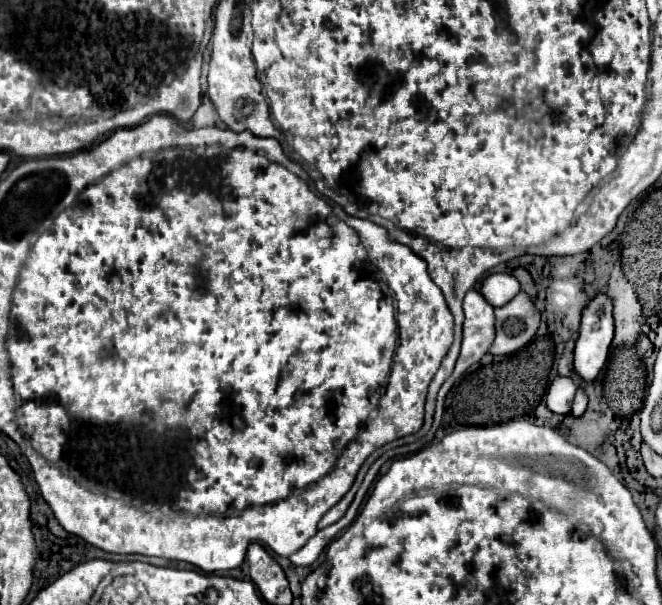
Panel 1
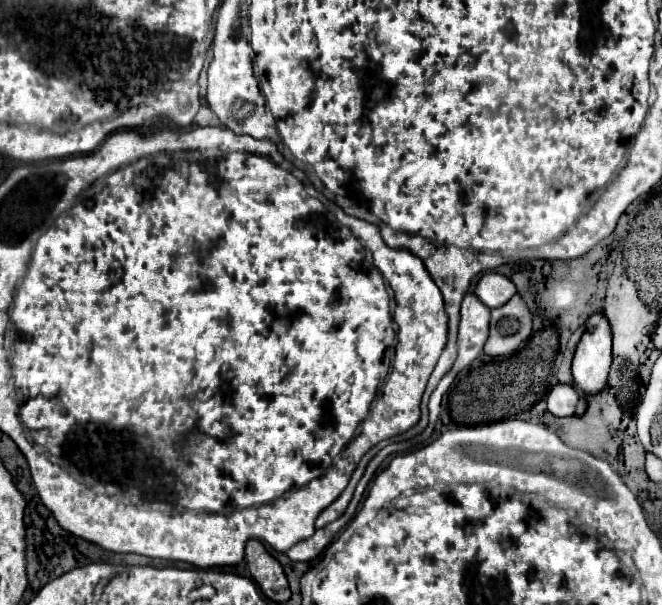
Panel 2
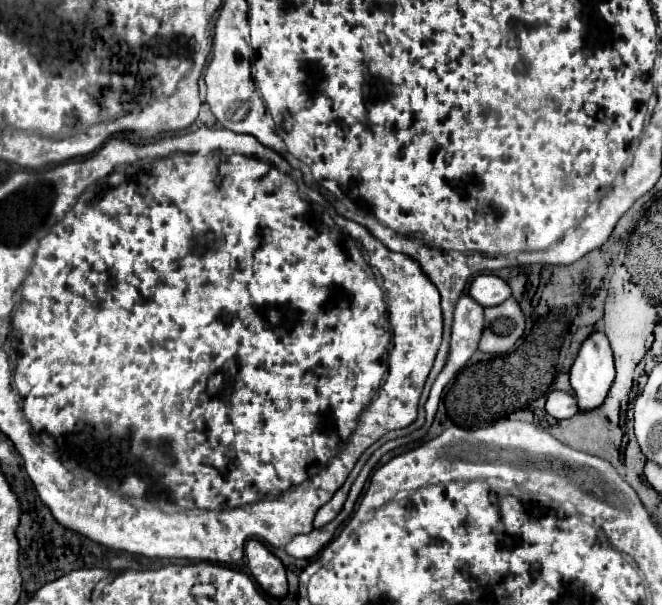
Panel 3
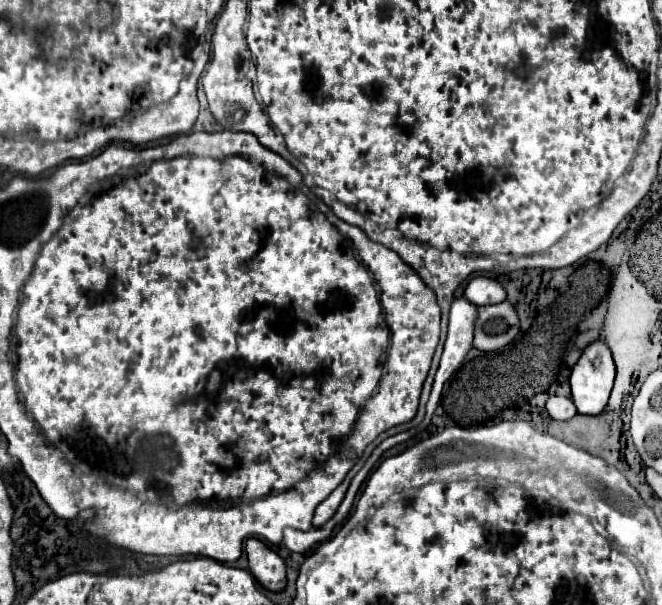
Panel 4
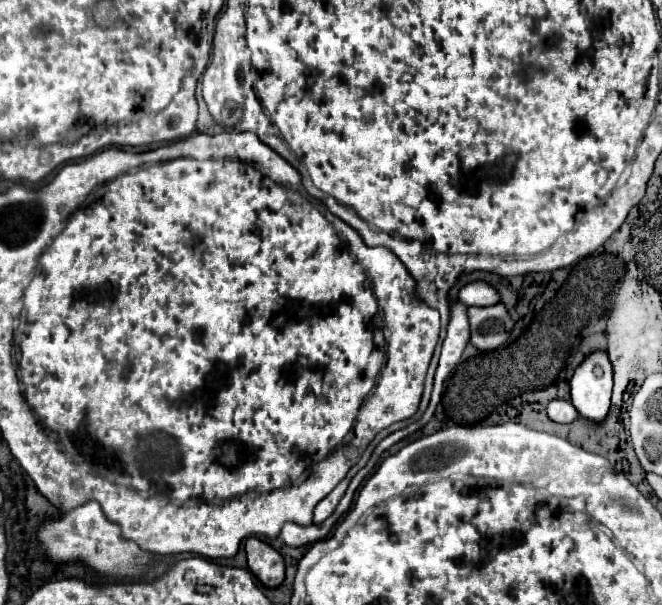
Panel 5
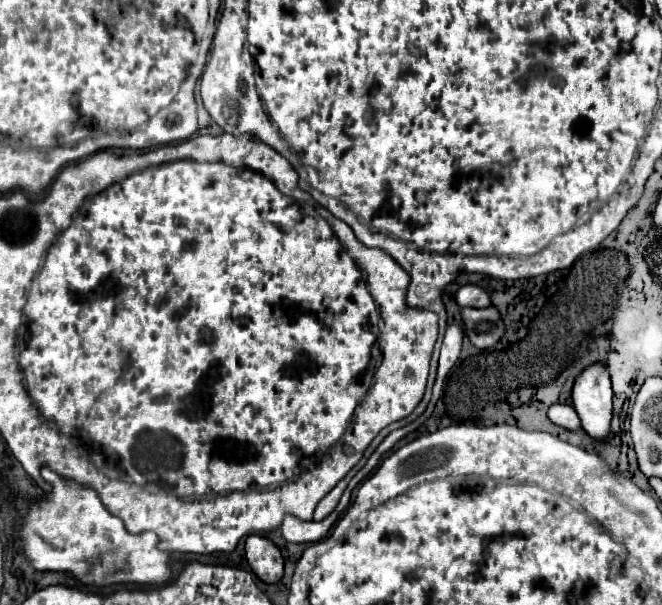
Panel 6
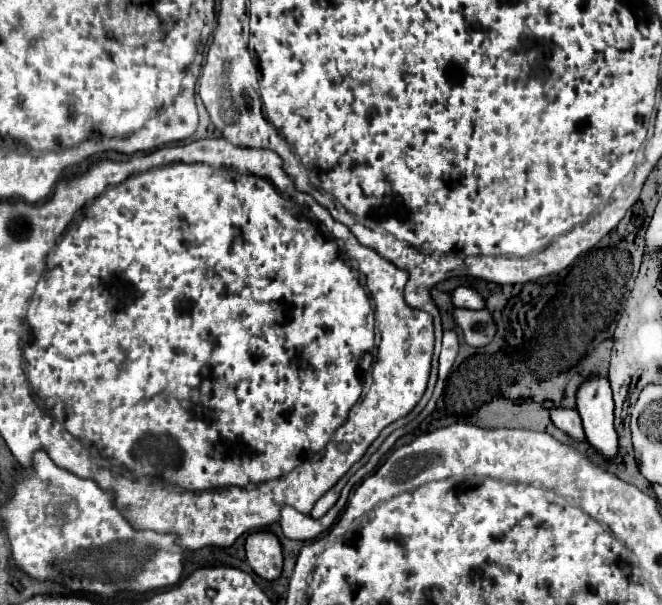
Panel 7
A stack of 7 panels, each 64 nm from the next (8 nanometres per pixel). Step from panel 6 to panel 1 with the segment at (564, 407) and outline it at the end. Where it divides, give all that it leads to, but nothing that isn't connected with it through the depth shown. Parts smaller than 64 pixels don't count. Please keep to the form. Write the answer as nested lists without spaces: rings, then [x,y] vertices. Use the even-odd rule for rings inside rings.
[[[556,376],[548,388],[548,408],[556,414],[568,414],[572,406],[572,398],[576,392],[576,384],[570,376]]]

